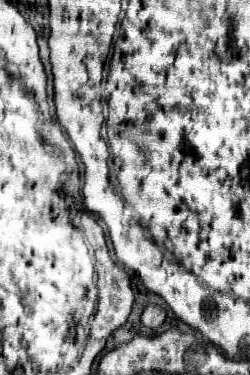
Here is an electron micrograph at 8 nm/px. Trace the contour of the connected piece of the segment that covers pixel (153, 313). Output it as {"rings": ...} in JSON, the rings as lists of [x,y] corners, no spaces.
{"rings":[[[147,305],[141,313],[141,323],[149,329],[159,329],[165,321],[165,309],[159,305]]]}

